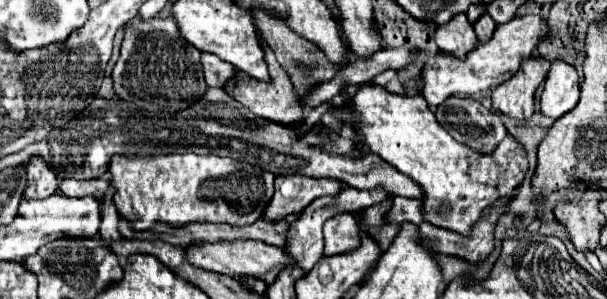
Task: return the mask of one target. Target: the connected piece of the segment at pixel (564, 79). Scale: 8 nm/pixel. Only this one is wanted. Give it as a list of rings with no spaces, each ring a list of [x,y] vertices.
[[[554,60],[540,94],[540,112],[558,118],[570,112],[578,104],[578,98],[580,80],[576,68],[564,60]]]

